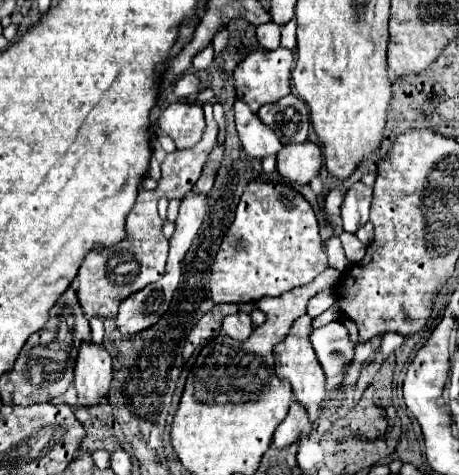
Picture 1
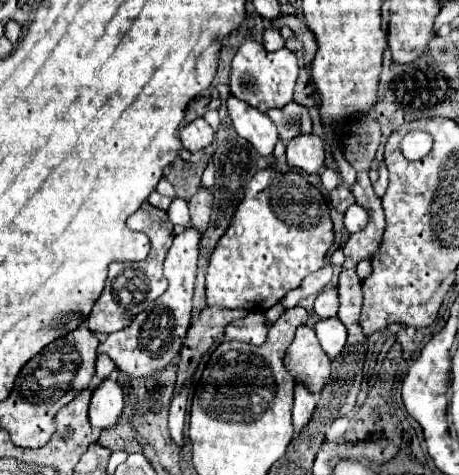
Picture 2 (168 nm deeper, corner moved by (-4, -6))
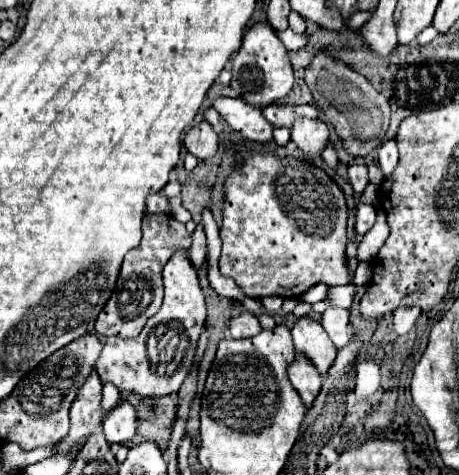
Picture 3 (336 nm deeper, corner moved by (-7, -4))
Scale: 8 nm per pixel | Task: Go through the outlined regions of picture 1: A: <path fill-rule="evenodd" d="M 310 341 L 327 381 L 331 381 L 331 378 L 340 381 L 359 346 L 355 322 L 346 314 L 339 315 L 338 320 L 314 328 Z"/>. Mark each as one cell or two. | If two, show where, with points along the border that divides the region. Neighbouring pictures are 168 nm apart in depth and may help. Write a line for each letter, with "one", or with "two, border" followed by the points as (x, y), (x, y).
A: two, border (337, 320), (346, 328), (348, 338), (355, 347)

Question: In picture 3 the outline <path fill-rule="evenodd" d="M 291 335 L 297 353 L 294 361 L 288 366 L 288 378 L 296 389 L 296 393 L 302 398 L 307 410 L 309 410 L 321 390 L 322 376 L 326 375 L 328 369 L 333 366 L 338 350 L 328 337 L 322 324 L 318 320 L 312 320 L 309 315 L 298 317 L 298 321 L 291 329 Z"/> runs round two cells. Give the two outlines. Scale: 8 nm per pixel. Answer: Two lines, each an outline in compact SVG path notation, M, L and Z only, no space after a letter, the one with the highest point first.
M309 315L298 317L291 329L291 335L295 350L306 354L318 373L326 375L337 358L338 350L322 324L318 320L312 320Z
M297 352L294 361L288 366L289 382L296 389L296 393L302 398L307 410L311 409L314 399L321 390L322 375L312 364L310 358L302 352Z

